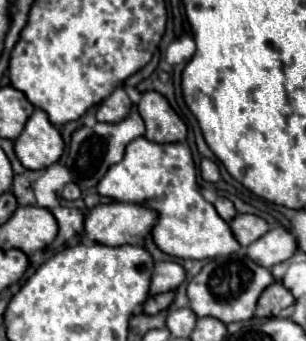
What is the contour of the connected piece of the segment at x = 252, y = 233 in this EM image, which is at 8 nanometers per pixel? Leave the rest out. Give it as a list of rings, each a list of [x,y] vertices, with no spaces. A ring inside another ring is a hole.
[[[238,214],[232,222],[230,222],[230,228],[234,232],[234,236],[238,238],[238,242],[242,246],[248,246],[252,244],[254,240],[258,240],[260,236],[264,236],[268,232],[268,222],[260,216],[254,216],[254,214]]]

